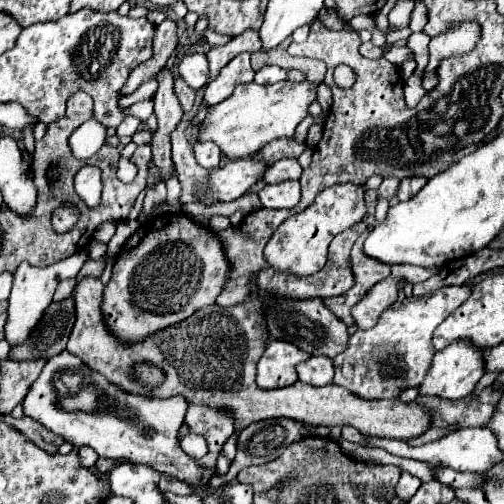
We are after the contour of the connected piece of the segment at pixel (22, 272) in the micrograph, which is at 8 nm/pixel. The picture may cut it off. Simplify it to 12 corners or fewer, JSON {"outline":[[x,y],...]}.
{"outline":[[86,252],[14,270],[6,340],[24,342],[60,278],[76,278]]}

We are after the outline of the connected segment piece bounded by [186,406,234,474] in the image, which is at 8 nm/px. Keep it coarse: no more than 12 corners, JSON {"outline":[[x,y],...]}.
{"outline":[[190,406],[186,426],[206,439],[200,465],[214,474],[220,451],[234,434],[226,414]]}

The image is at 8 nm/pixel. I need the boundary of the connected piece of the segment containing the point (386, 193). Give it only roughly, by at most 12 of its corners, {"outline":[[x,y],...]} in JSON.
{"outline":[[384,178],[378,196],[390,200],[398,190],[398,178]]}

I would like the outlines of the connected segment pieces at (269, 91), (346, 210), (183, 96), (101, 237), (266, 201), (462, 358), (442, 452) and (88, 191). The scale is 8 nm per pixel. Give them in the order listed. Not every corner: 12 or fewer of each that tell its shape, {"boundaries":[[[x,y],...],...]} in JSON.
{"boundaries":[[[238,84],[196,140],[230,160],[294,136],[316,84]],[[334,184],[266,244],[276,270],[316,274],[360,222],[364,188]],[[180,78],[174,82],[182,110],[188,112],[194,104],[196,92],[186,88]],[[114,222],[96,230],[94,240],[108,242],[116,232]],[[300,182],[264,186],[258,198],[264,208],[294,208]],[[466,342],[434,354],[420,396],[458,400],[482,378]],[[488,428],[452,430],[414,448],[366,438],[390,454],[482,472],[502,452]],[[100,170],[76,174],[76,192],[90,208],[98,206]]]}

